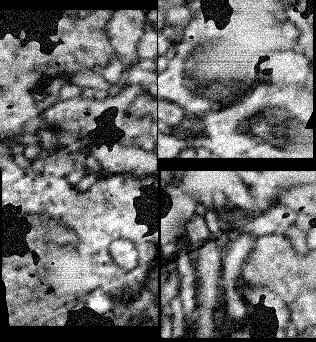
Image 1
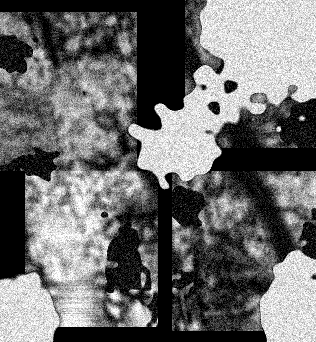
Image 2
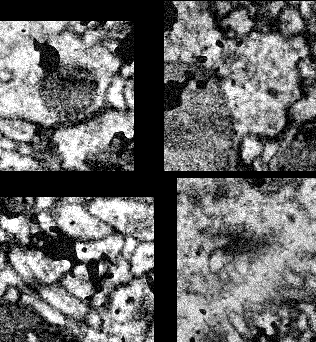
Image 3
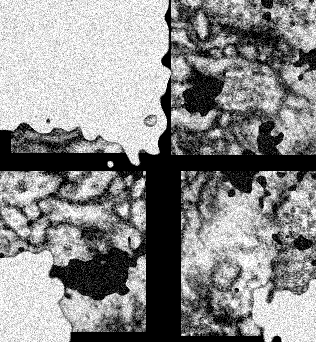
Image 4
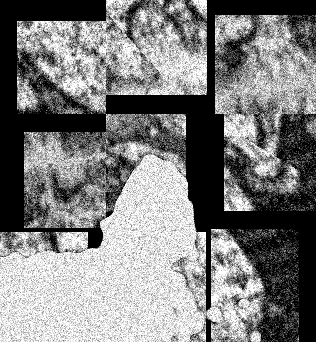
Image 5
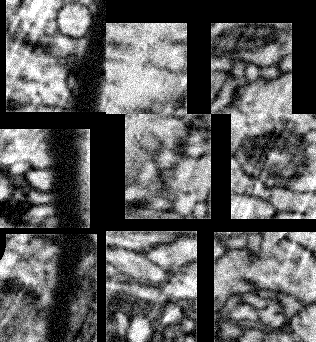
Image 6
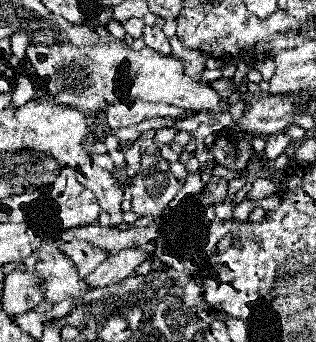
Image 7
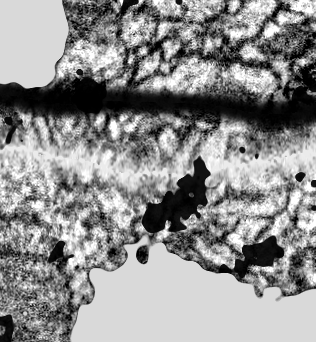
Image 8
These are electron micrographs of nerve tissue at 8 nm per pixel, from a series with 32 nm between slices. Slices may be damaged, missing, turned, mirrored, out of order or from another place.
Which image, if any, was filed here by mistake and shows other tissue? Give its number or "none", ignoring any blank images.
5

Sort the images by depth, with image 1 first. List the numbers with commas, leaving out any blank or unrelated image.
1, 4, 2, 3, 8, 7, 6

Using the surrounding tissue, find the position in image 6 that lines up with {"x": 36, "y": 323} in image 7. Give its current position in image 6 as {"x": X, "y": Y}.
{"x": 288, "y": 307}

